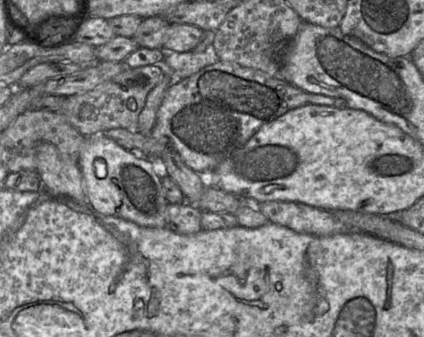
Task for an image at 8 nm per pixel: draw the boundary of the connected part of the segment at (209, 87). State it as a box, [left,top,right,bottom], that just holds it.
[149,61,308,173]

